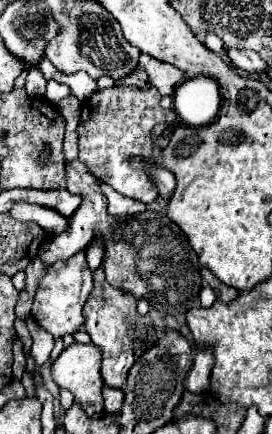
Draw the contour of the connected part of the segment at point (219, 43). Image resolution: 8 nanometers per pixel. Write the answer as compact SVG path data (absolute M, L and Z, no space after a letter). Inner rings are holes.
M208 34L204 40L204 45L208 49L216 53L222 59L223 62L230 66L233 66L232 62L227 56L226 51L224 50L223 44L223 41L215 34Z

